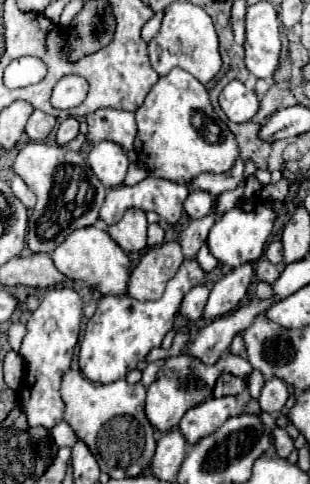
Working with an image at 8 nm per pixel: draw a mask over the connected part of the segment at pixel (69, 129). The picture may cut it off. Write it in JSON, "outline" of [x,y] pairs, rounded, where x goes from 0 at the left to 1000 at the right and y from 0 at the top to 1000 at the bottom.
{"outline":[[[216,244],[216,248],[203,248],[190,256],[184,277],[177,277],[177,289],[184,289],[190,302],[203,302],[203,298],[229,293],[248,277],[255,277],[255,252],[242,244]]]}

